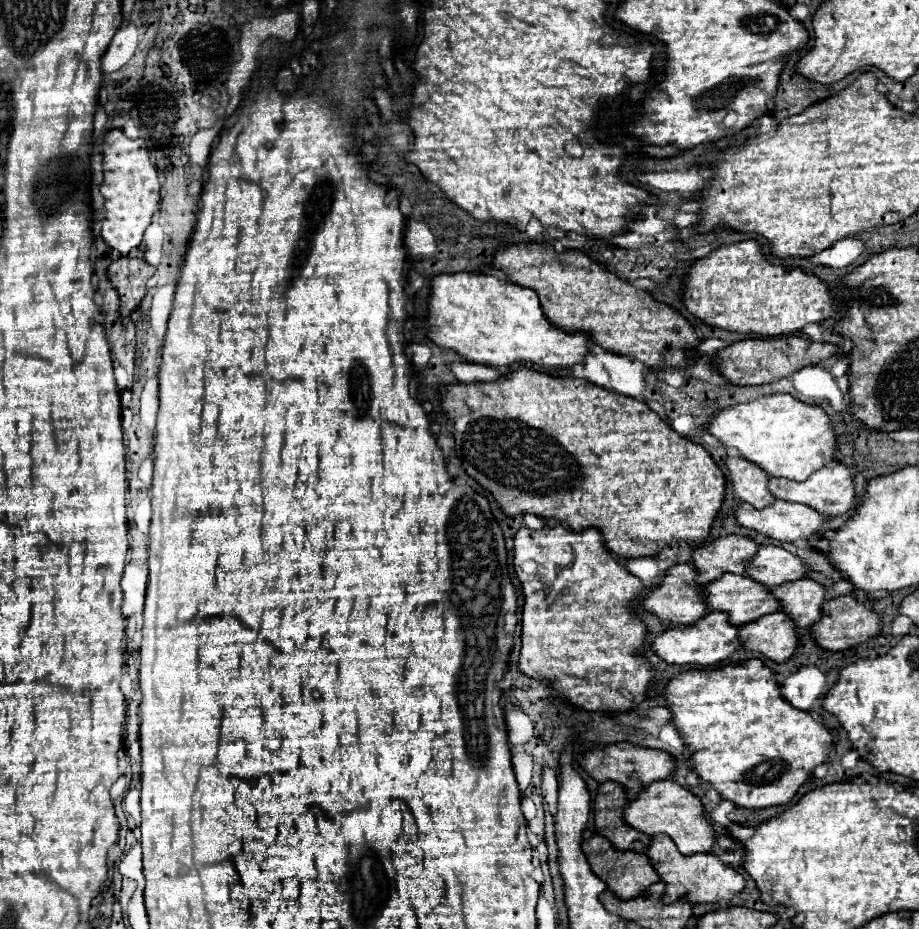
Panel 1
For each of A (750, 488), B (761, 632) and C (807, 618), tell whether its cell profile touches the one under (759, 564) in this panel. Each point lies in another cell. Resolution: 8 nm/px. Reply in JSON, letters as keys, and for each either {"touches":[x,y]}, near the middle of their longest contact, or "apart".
{"A":"apart","B":"apart","C":{"touches":[786,581]}}

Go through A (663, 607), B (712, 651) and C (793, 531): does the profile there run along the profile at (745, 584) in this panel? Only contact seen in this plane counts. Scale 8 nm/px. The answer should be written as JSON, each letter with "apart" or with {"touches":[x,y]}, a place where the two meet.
{"A":{"touches":[703,599]},"B":{"touches":[727,617]},"C":"apart"}

